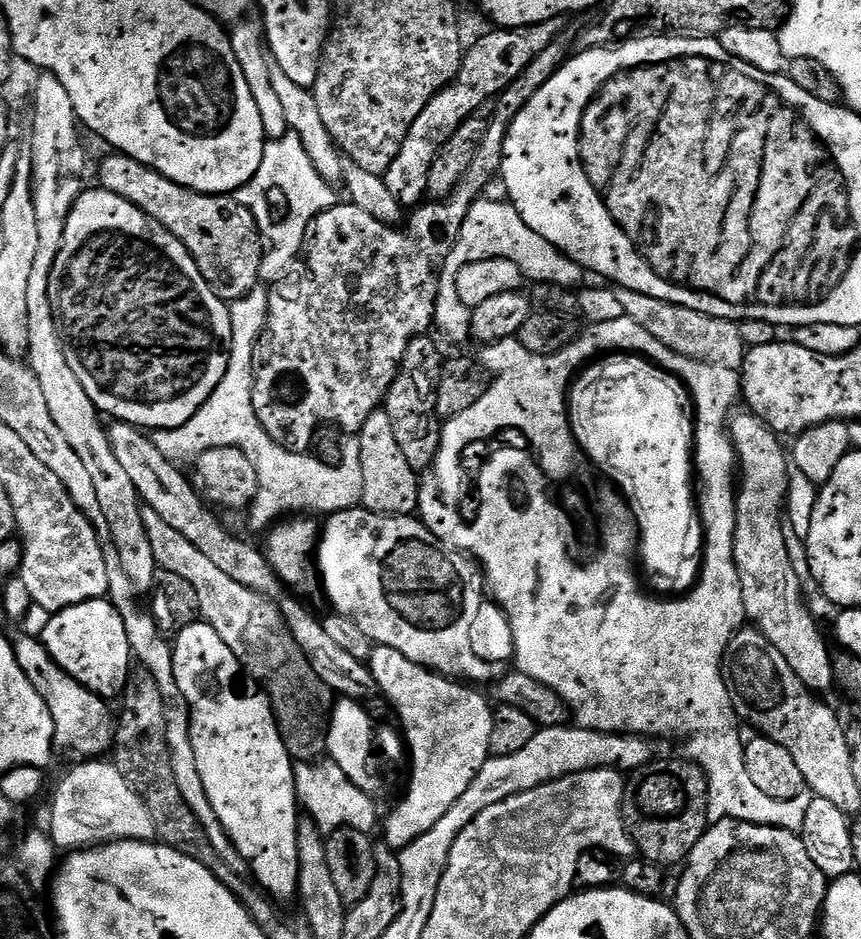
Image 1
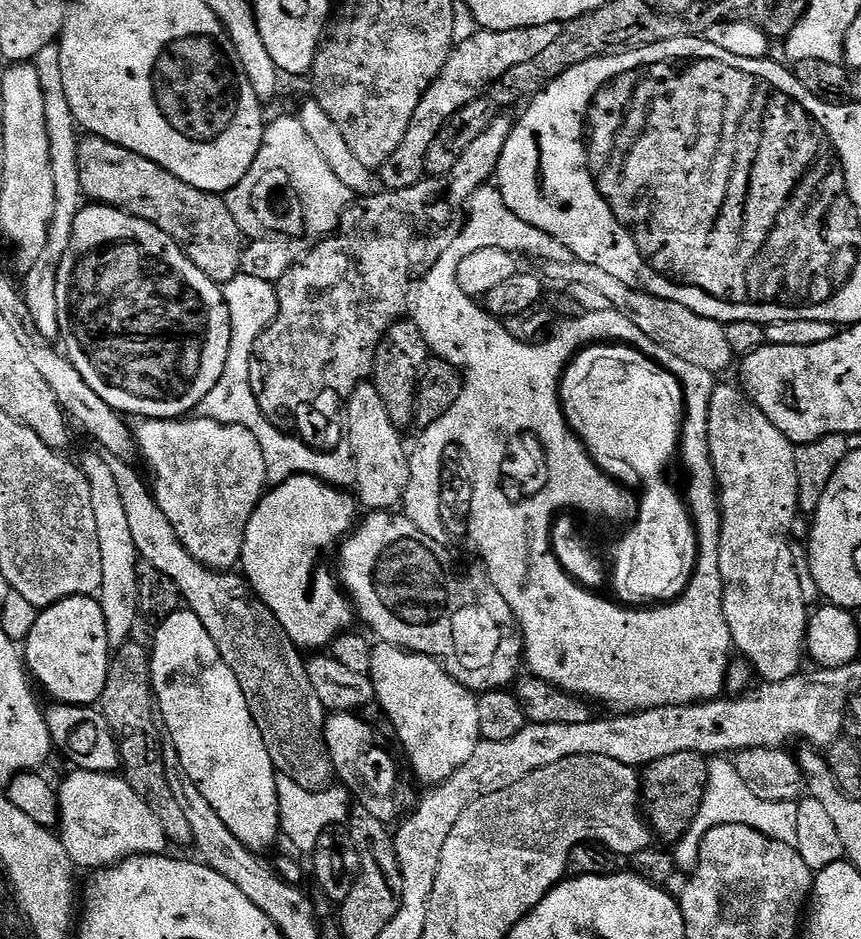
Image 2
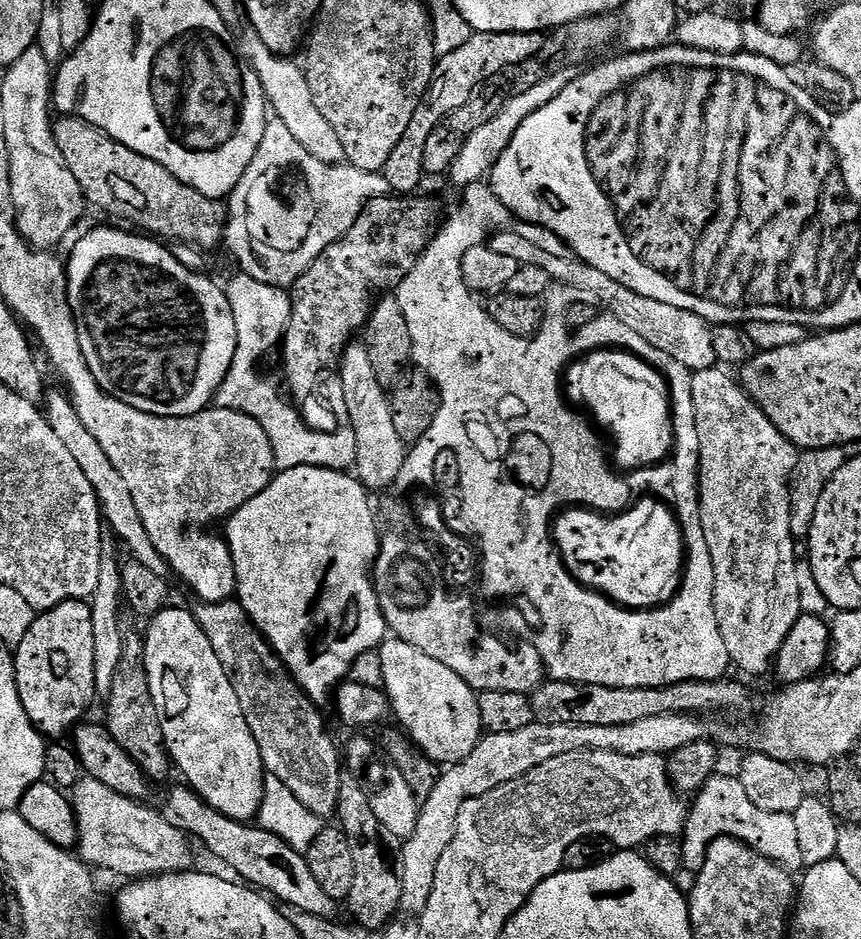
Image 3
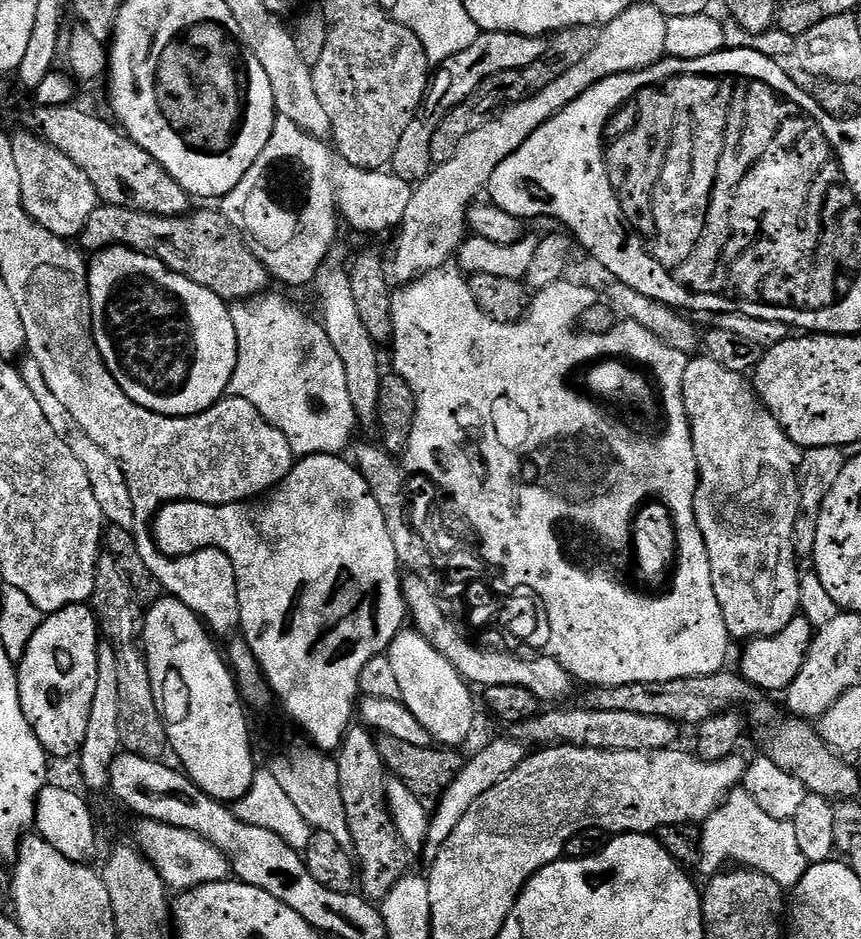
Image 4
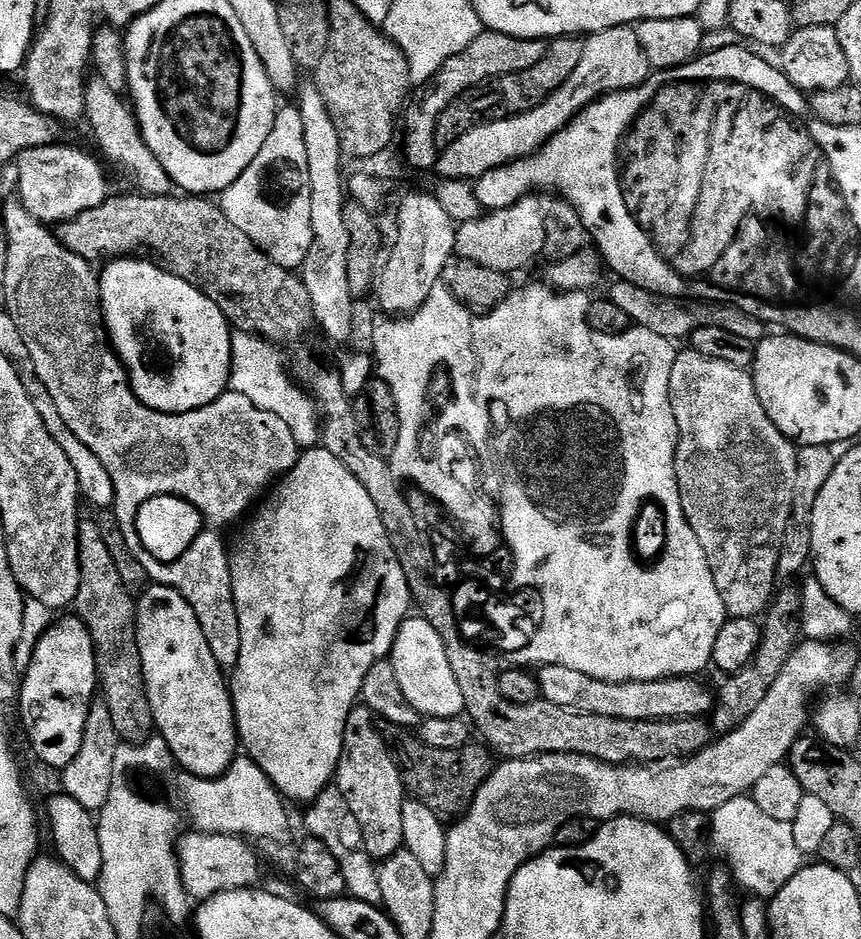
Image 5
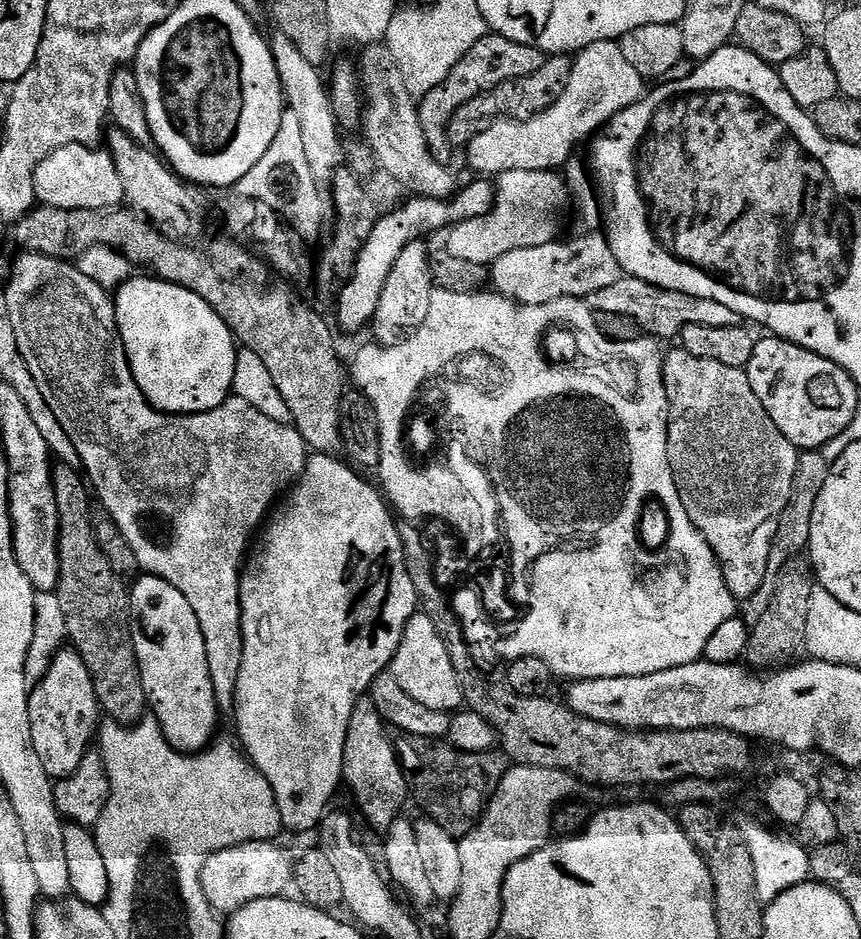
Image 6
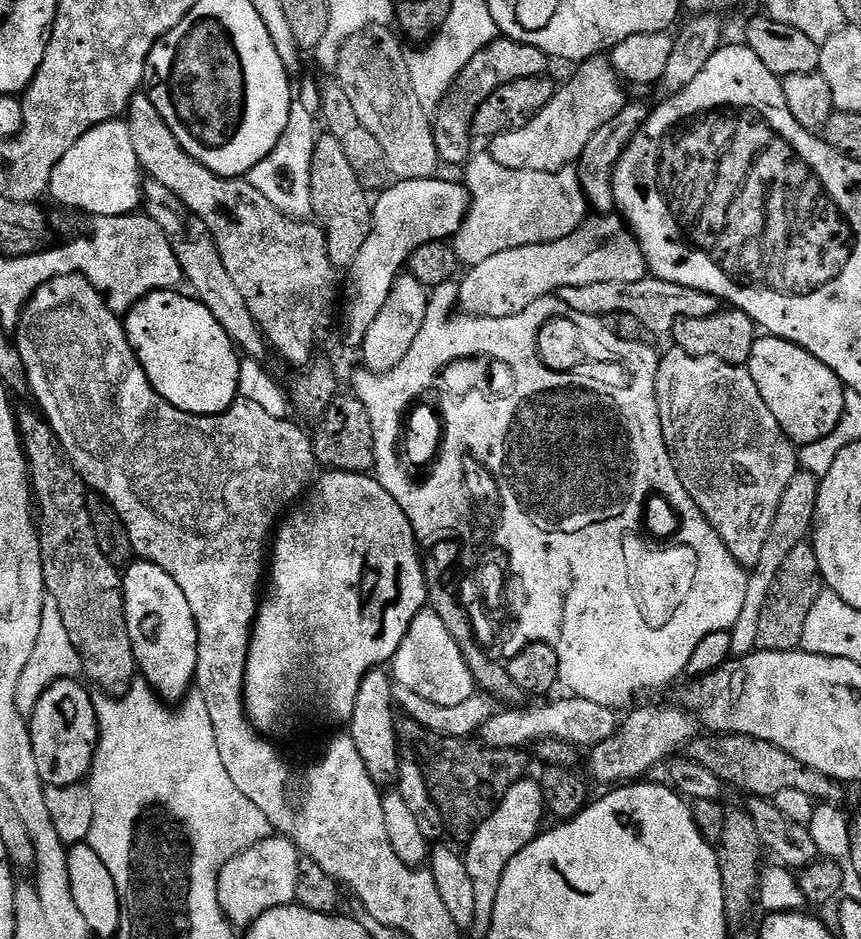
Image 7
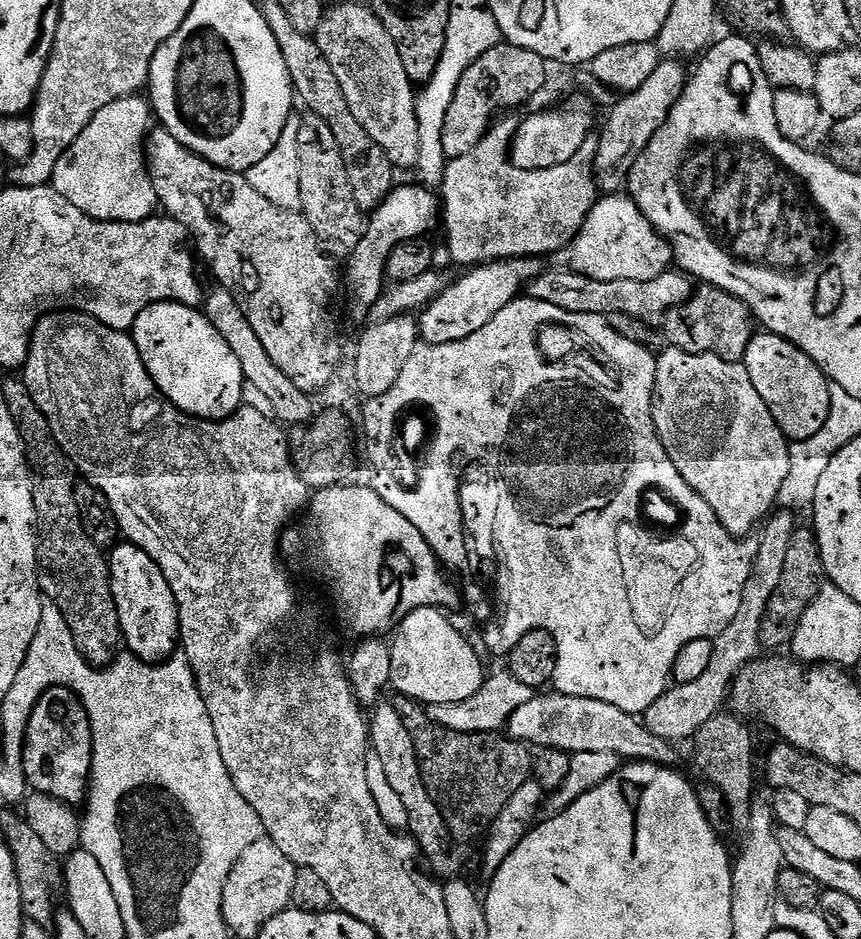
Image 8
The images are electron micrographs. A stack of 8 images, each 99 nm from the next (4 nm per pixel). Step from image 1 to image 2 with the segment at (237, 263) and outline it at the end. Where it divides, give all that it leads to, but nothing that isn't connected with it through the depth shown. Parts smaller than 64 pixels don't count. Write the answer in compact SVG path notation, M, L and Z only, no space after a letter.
M89 135L81 139L78 168L82 190L89 201L120 208L158 226L158 230L174 238L190 262L194 262L194 266L215 284L223 286L241 275L246 237L234 214L230 214L223 195L198 190L162 166L100 136Z

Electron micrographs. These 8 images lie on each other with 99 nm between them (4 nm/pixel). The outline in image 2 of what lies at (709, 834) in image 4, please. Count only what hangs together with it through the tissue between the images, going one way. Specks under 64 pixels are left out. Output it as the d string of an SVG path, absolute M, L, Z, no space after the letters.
M716 758L708 765L708 788L704 792L704 801L700 812L694 818L690 830L681 840L675 841L671 849L676 863L677 873L691 874L696 868L700 857L700 847L710 830L723 824L750 826L772 840L795 846L798 842L798 803L796 802L766 802L758 798L746 787L746 782L738 778L735 763L728 758Z

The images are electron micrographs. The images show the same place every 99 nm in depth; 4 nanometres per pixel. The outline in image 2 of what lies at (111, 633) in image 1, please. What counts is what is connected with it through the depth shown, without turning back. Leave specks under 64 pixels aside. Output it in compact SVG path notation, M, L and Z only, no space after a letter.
M71 596L43 609L39 613L33 629L22 644L22 659L37 685L41 684L52 695L57 704L79 704L92 706L101 699L106 690L110 649L106 632L106 618L102 614L99 599L92 596Z

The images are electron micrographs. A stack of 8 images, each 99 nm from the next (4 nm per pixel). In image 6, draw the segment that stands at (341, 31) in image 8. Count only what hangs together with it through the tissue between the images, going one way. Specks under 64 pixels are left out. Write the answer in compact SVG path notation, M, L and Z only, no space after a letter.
M383 43L369 44L361 52L362 60L358 62L363 87L366 89L366 142L376 158L377 165L388 176L393 176L404 188L409 188L413 197L425 196L447 200L456 195L458 183L452 177L445 161L430 150L426 130L417 97L410 94L398 62Z

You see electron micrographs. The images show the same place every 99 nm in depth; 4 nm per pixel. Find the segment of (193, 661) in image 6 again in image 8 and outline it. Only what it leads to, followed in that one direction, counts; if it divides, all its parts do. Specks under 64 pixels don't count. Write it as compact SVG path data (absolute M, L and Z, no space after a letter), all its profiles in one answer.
M120 542L111 549L112 593L118 606L123 643L127 651L147 664L163 662L177 651L180 638L180 607L166 582L166 574L136 544Z

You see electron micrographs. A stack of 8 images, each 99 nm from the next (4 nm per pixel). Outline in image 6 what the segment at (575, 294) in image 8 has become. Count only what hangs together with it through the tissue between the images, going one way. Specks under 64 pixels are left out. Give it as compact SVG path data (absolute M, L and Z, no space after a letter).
M625 275L614 286L606 286L606 290L598 290L598 294L590 294L586 303L593 312L626 314L634 318L645 333L653 337L679 337L686 326L738 326L742 318L730 310L730 306L722 306L722 302L710 302L710 298L694 298L690 294L682 294L674 290L662 290L658 286L650 286L638 278Z

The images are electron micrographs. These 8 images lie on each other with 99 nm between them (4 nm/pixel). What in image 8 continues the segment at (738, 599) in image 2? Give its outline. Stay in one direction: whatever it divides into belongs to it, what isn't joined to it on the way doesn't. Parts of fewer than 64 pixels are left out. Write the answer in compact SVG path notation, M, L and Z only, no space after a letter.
M665 347L656 356L652 417L664 453L678 466L678 472L690 487L710 502L724 529L737 538L751 537L756 523L767 521L777 507L782 482L786 482L786 474L790 474L790 441L778 422L774 422L770 406L766 406L758 390L754 390L754 382L750 382L750 374L743 363Z

